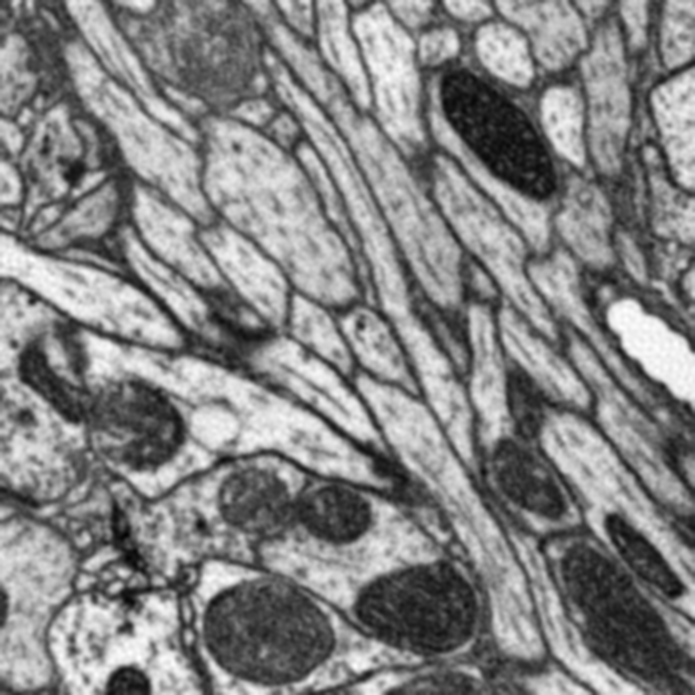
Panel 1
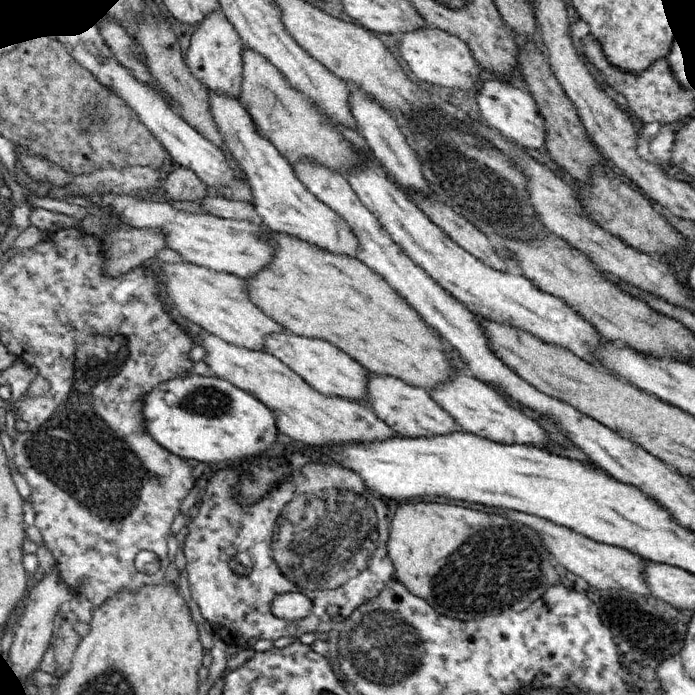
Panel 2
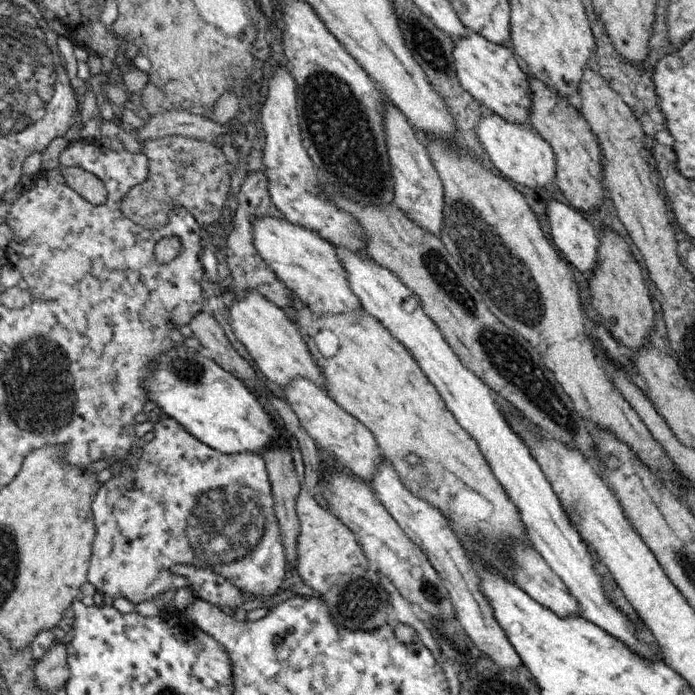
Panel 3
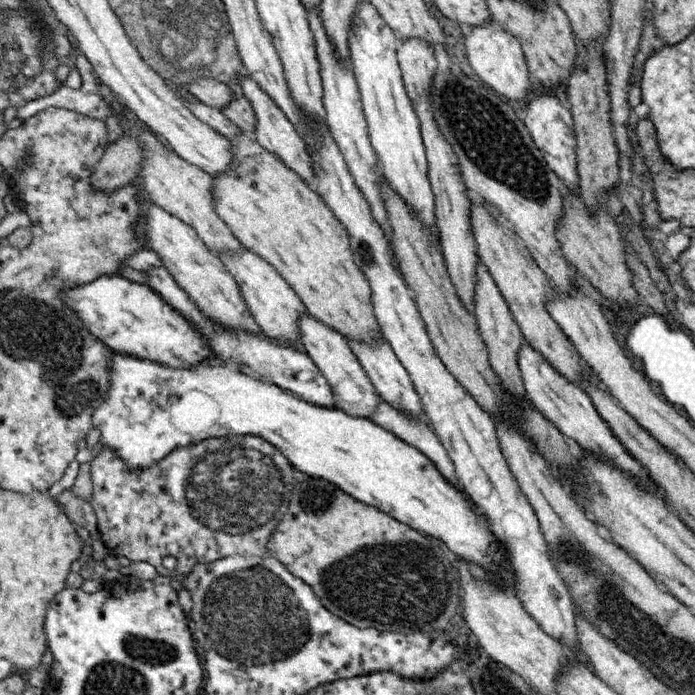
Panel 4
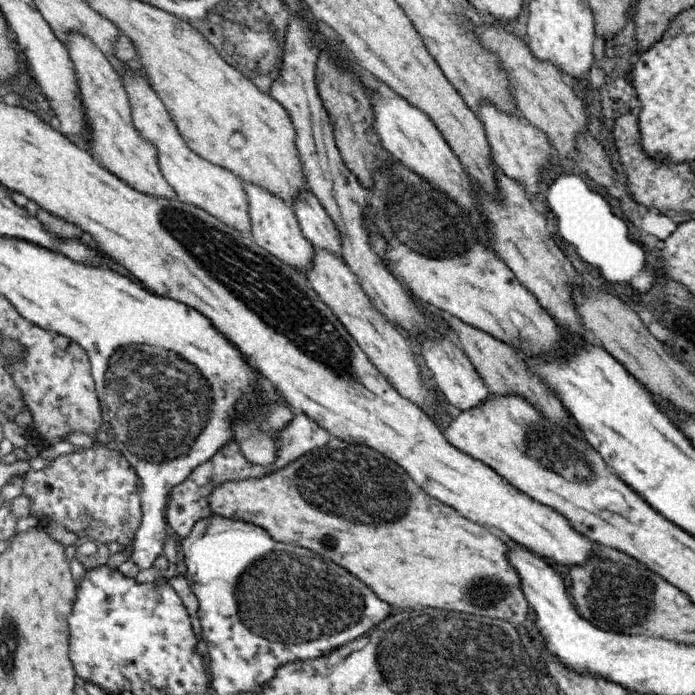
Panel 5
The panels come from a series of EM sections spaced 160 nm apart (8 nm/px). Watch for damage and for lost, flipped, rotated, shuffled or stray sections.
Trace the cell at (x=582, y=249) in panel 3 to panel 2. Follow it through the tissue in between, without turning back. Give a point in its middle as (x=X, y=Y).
(x=514, y=113)

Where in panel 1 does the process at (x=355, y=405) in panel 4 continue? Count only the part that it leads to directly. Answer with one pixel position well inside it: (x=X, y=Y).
(x=311, y=325)

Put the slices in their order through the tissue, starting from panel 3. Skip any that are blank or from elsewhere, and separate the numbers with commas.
3, 2, 4, 1, 5

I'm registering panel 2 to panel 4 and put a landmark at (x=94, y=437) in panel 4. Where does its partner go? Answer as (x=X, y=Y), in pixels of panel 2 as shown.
(x=172, y=539)

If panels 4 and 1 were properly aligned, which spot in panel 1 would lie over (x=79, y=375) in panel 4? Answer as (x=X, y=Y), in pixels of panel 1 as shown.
(x=96, y=385)

